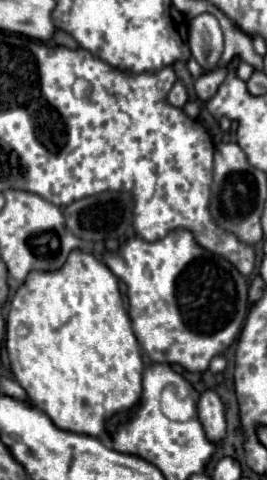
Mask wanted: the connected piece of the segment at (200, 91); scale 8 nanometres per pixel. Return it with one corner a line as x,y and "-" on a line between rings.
229,64
199,77
194,83
194,89
197,97
203,102
208,101
216,93
218,87
226,78
228,71

